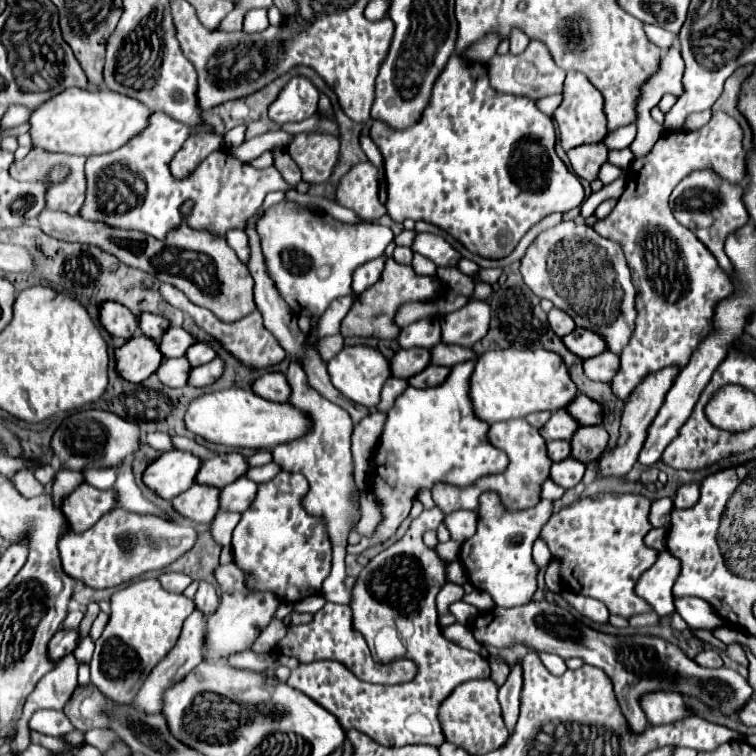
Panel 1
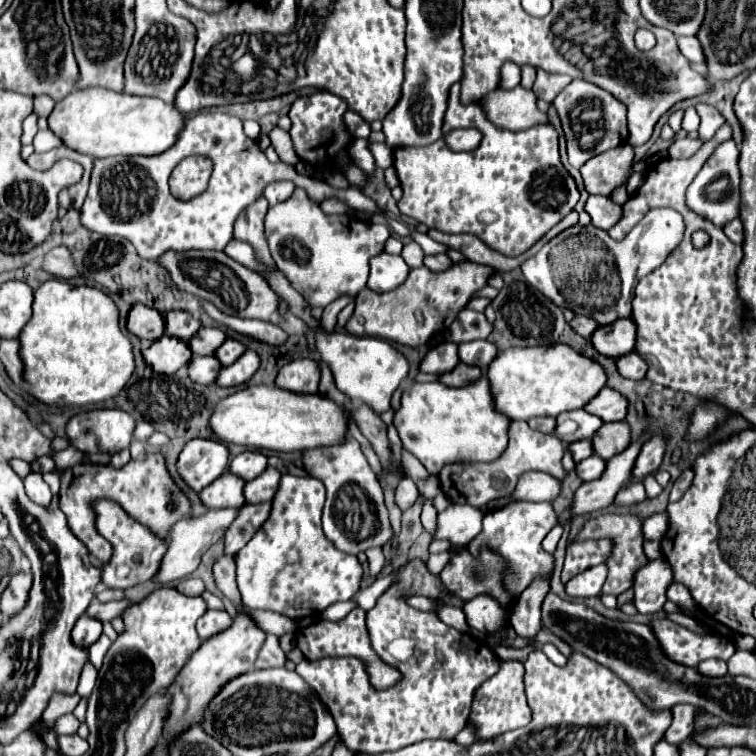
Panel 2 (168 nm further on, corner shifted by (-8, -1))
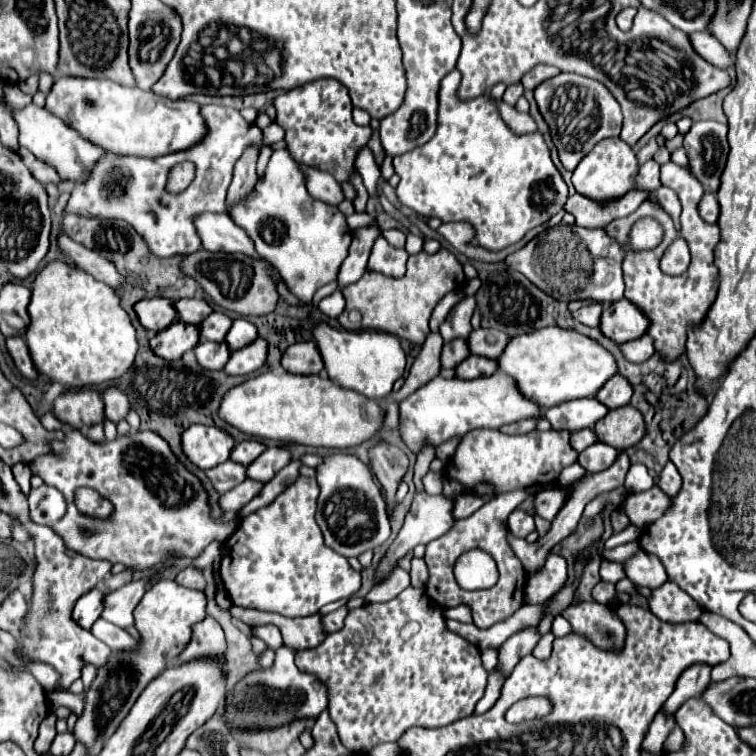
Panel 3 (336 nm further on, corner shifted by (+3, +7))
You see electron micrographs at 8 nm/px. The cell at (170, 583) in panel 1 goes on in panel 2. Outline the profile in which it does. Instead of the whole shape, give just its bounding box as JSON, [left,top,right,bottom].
[177,577,205,595]

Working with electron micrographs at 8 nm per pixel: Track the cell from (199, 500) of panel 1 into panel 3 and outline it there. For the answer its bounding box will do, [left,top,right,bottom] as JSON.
[206,461,246,493]

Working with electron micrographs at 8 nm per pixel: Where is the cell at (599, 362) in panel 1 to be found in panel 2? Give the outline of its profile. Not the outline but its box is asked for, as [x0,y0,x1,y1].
[617,353,647,381]

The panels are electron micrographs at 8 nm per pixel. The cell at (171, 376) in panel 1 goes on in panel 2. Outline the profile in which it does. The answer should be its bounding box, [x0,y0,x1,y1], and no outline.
[187,355,221,385]

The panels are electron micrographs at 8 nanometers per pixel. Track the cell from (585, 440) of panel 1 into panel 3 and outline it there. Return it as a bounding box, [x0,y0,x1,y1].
[594,405,646,449]

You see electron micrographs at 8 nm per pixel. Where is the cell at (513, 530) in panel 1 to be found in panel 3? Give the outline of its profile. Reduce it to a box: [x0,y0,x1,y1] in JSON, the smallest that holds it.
[510,511,534,537]

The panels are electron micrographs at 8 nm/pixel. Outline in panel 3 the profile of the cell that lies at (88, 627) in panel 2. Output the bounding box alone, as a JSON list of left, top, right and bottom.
[74,589,106,629]

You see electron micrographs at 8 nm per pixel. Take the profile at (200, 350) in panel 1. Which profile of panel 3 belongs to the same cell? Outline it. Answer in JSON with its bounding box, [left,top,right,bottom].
[226,319,258,351]

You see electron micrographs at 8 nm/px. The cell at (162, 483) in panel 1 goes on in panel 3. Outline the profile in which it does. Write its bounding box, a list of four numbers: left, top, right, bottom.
[182,425,236,469]

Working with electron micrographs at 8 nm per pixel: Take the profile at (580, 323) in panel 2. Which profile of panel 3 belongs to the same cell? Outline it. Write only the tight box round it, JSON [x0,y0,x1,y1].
[572,303,604,327]

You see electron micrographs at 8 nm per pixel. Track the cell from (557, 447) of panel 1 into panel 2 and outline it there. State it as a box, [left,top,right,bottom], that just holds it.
[567,441,593,463]

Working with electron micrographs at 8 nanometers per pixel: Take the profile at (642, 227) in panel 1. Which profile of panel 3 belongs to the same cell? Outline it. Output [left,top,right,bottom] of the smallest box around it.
[606,161,720,361]

